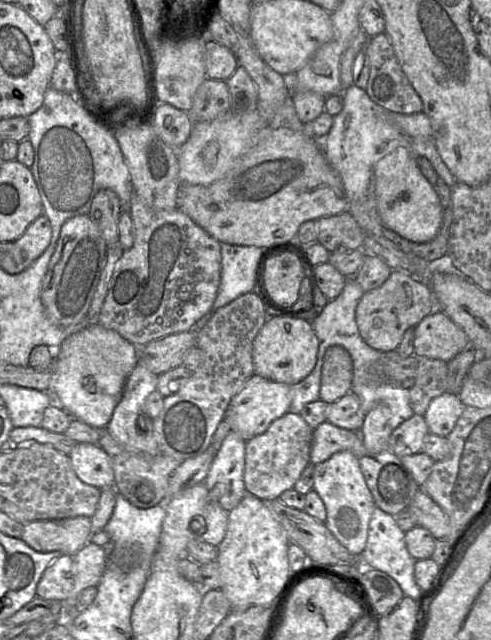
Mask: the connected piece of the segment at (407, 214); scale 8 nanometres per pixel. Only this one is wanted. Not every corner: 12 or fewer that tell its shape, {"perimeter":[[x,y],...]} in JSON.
{"perimeter":[[398,146],[374,166],[383,224],[415,243],[442,226],[416,155]]}

